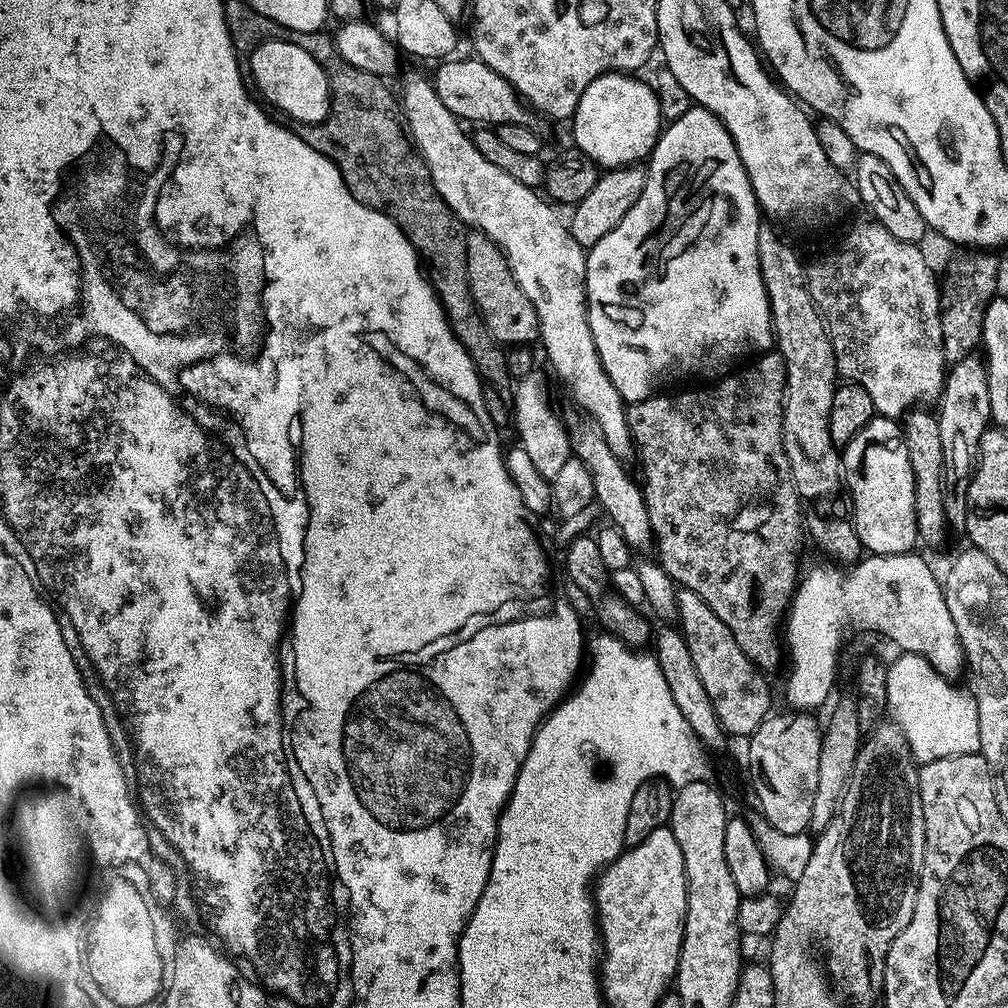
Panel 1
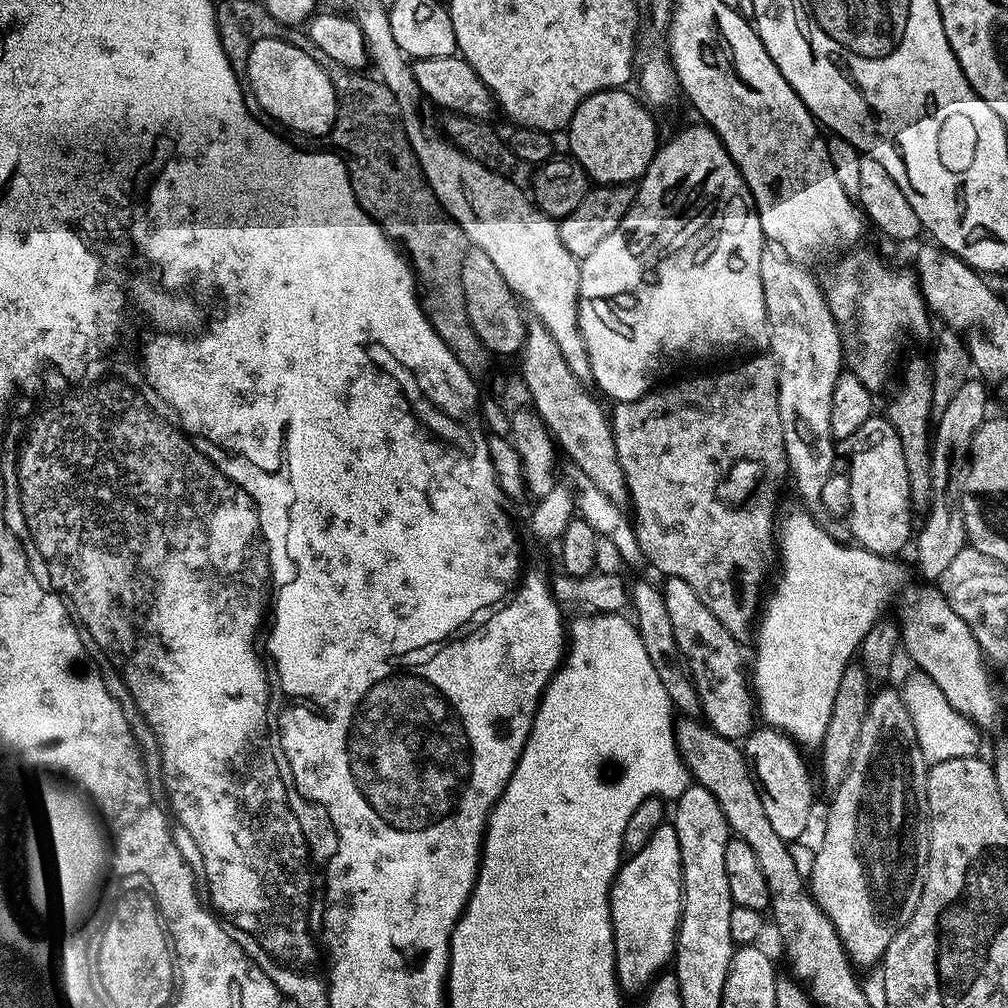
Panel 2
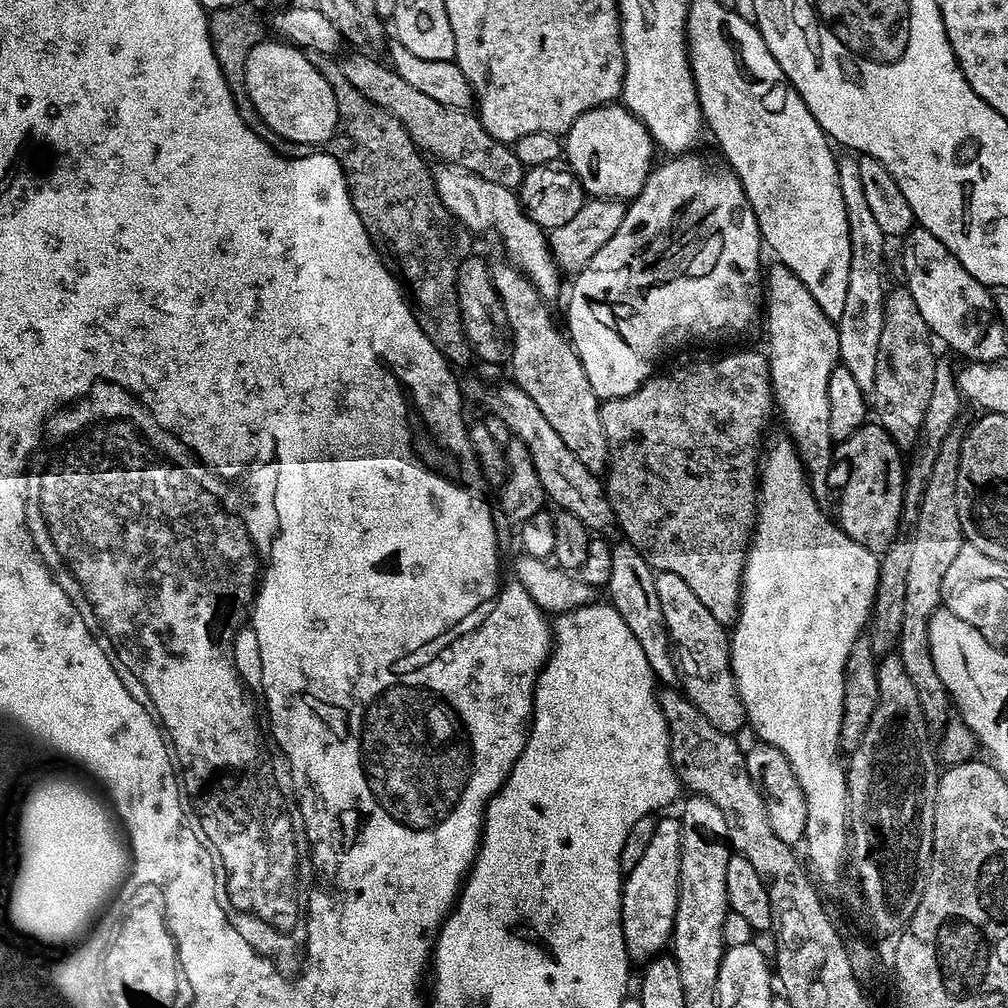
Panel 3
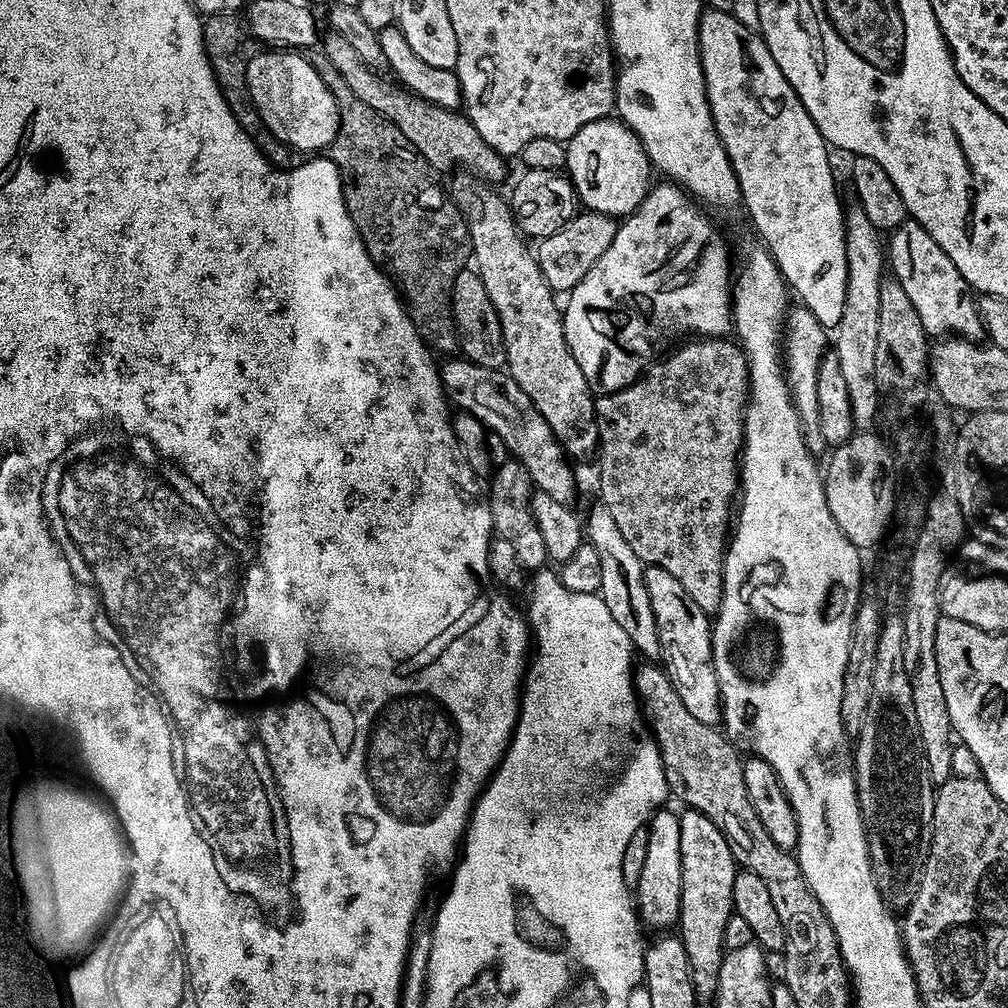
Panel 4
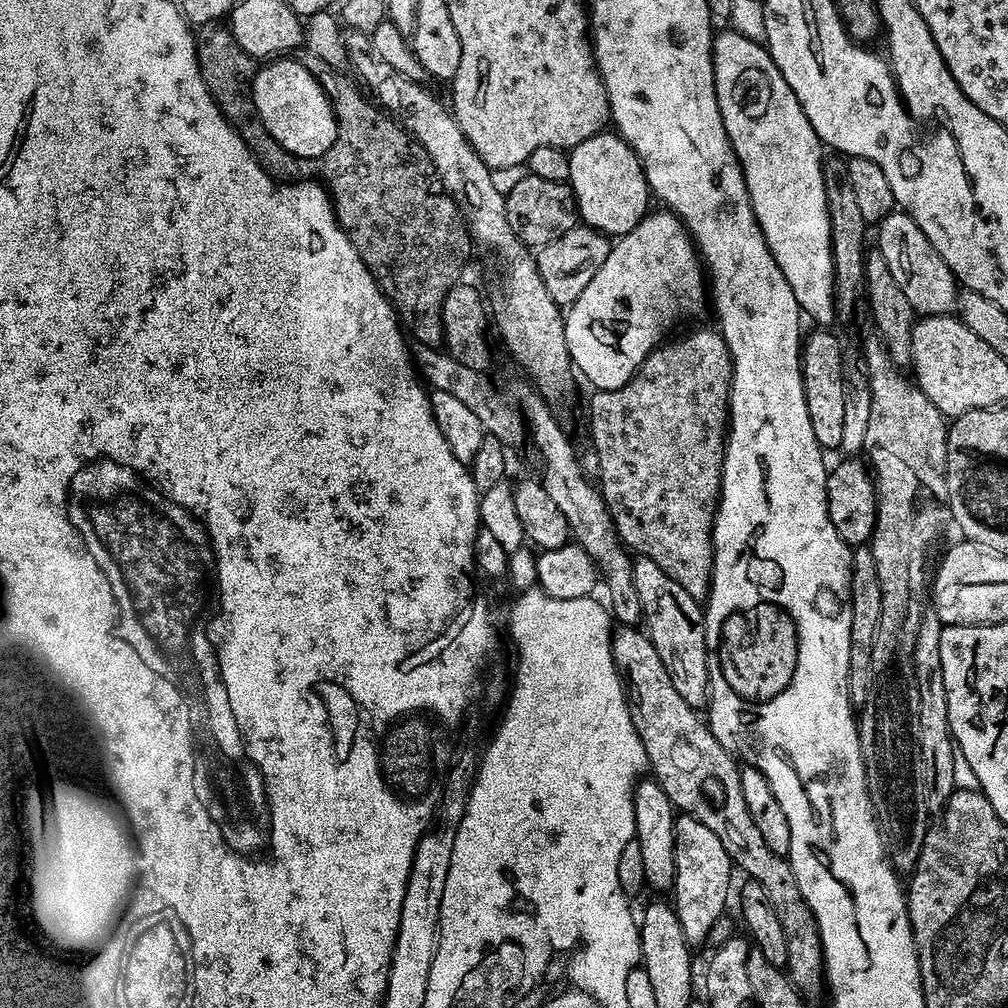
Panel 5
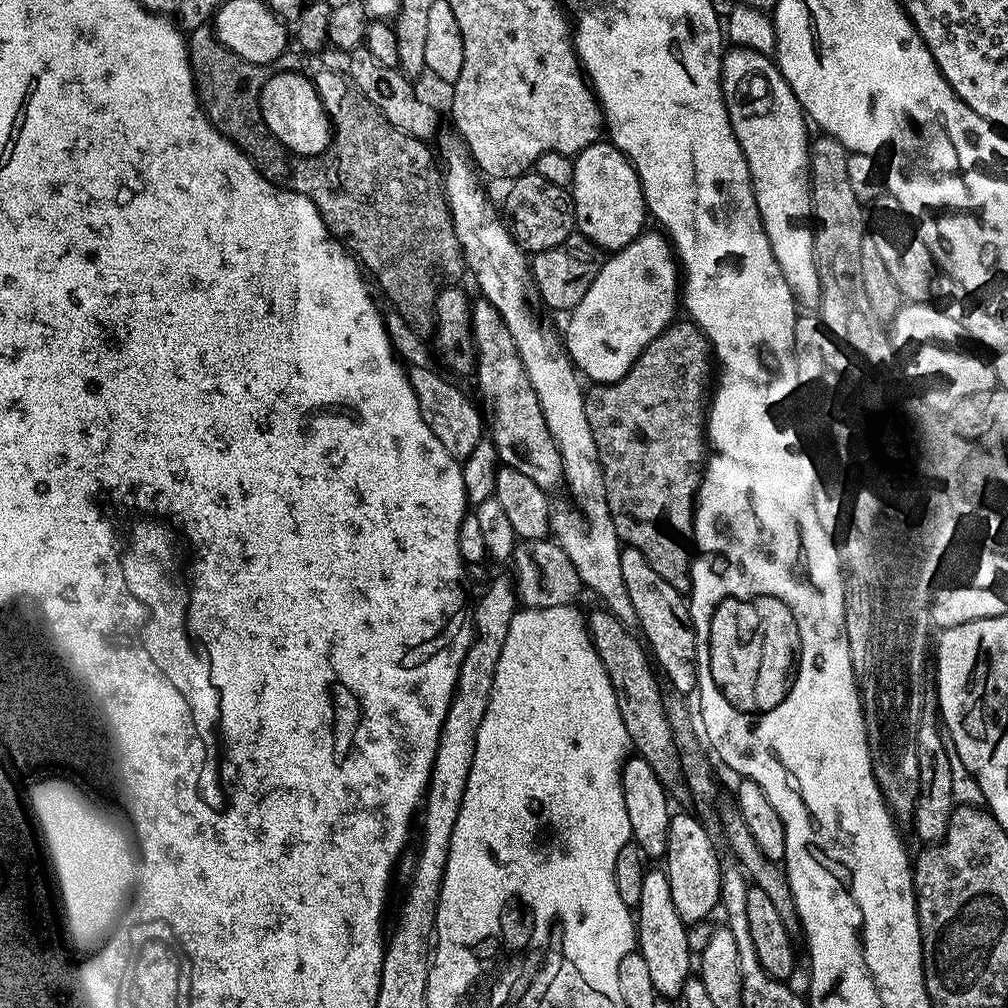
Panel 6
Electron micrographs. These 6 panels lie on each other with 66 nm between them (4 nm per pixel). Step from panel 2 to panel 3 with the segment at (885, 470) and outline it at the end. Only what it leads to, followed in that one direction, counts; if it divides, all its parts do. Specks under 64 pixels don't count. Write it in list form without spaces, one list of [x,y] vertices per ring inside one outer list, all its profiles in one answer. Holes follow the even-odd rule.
[[[866,422],[854,434],[850,434],[848,440],[841,440],[838,444],[838,452],[848,456],[852,463],[852,469],[848,472],[848,481],[844,484],[844,493],[840,496],[840,520],[839,527],[844,529],[844,533],[850,536],[854,542],[866,546],[866,550],[877,554],[884,553],[896,538],[900,527],[900,514],[903,504],[903,488],[905,475],[905,461],[901,458],[901,449],[896,447],[895,442],[890,438],[890,434],[878,422]]]

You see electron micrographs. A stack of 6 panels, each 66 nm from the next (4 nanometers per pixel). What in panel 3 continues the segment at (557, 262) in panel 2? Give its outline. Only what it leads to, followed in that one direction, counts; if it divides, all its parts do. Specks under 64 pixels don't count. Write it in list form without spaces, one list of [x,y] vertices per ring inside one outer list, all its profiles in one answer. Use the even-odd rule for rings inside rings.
[[[440,166],[440,169],[435,169],[434,175],[436,189],[446,210],[450,210],[450,214],[456,216],[473,234],[493,232],[508,251],[507,259],[532,281],[541,296],[552,298],[560,288],[562,272],[548,248],[545,229],[538,227],[524,212],[519,195],[506,186],[498,186],[498,182],[486,182],[486,178],[478,178],[465,168]]]

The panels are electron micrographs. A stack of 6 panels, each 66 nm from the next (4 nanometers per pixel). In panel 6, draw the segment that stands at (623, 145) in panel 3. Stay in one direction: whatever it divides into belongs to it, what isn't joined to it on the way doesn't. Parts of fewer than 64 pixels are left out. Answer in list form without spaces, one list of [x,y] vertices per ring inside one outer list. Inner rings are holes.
[[[611,142],[586,146],[574,157],[572,205],[576,211],[575,231],[611,254],[639,238],[645,231],[644,191],[634,166]]]

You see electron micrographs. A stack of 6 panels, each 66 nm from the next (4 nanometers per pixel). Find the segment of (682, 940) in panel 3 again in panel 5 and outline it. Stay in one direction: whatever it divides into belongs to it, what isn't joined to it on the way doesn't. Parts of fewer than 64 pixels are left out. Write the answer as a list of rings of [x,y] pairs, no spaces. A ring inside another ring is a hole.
[[[677,815],[676,818],[676,882],[674,904],[725,904],[729,903],[728,887],[732,884],[734,865],[726,846],[698,818]]]

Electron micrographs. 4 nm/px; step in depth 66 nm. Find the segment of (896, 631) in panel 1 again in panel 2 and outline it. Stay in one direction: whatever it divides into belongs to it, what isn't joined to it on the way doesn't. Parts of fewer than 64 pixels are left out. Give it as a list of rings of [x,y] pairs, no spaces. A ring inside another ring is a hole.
[[[806,510],[799,511],[790,513],[785,520],[783,517],[778,524],[780,577],[776,580],[776,589],[769,591],[763,601],[762,615],[754,632],[756,672],[754,668],[750,683],[759,719],[767,727],[785,732],[805,749],[816,750],[834,710],[834,694],[838,694],[842,670],[857,655],[870,628],[885,615],[888,600],[894,599],[904,584],[904,572],[895,564],[895,559],[836,540],[817,517]],[[932,586],[924,587],[928,588],[905,594],[904,609],[899,616],[905,629],[912,628],[912,660],[916,663],[915,667],[931,677],[938,690],[946,694],[946,702],[950,702],[950,706],[954,706],[973,724],[985,726],[994,723],[1000,712],[1000,700],[996,697],[996,688],[992,685],[993,673],[984,653],[980,651],[970,626],[954,614],[944,593]]]

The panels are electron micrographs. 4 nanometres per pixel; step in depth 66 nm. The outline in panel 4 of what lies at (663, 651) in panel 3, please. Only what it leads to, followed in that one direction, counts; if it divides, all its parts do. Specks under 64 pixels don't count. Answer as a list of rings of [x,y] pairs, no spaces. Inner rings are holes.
[[[597,511],[597,516],[586,520],[586,540],[592,545],[592,549],[600,559],[600,587],[599,596],[606,602],[610,614],[618,621],[618,626],[626,630],[633,649],[644,655],[648,662],[656,662],[661,659],[660,631],[658,622],[654,618],[654,606],[650,606],[650,590],[646,590],[646,578],[644,577],[645,564],[640,561],[638,554],[630,550],[630,542],[622,538],[622,530],[614,526],[614,518],[606,511]]]

